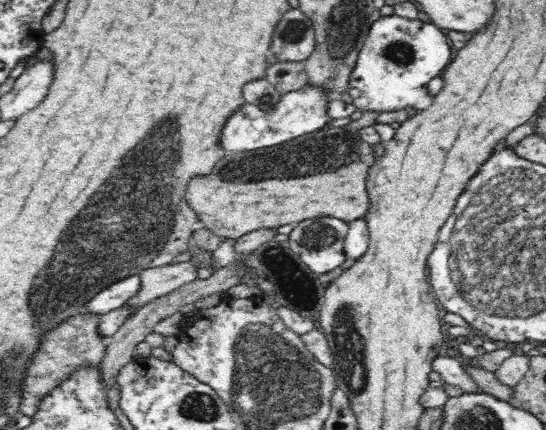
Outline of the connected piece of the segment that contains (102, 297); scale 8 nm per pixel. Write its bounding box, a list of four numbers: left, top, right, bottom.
[84,275,141,314]

